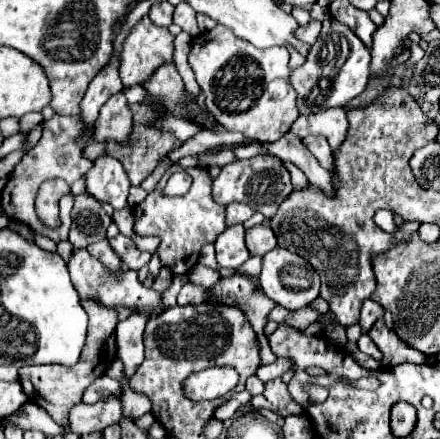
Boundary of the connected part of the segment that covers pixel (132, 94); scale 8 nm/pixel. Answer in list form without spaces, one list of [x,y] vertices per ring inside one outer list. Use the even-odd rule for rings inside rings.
[[[130,85],[130,87],[122,89],[122,93],[124,93],[124,97],[126,97],[128,103],[138,103],[138,101],[146,99],[146,95],[148,95],[142,85]]]

